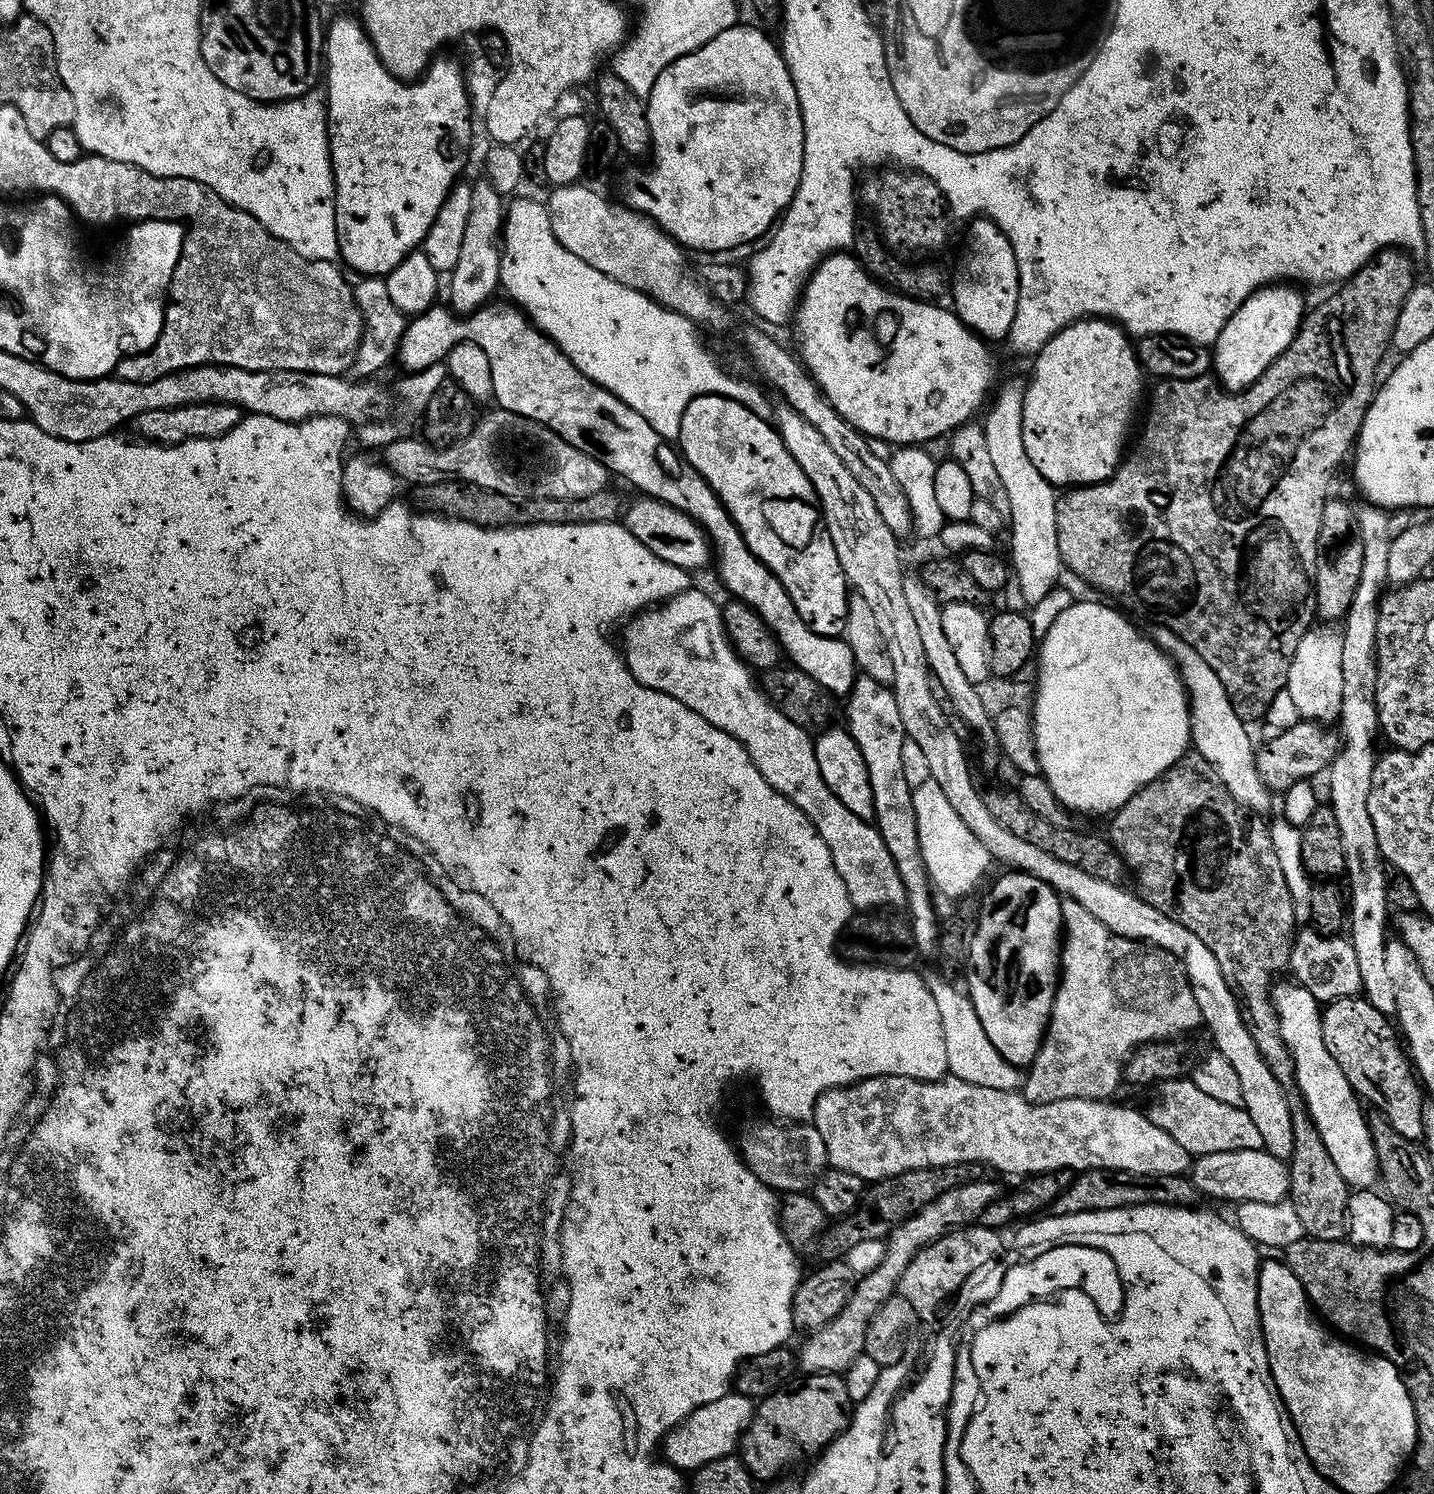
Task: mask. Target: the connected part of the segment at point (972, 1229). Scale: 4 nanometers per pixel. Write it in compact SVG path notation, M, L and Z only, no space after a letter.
M977 1222L971 1226L955 1228L955 1230L942 1238L938 1238L933 1244L927 1244L906 1266L906 1270L900 1279L898 1294L914 1306L914 1314L917 1321L927 1325L938 1318L938 1306L945 1304L950 1294L958 1290L958 1286L965 1277L974 1274L978 1266L986 1261L993 1261L997 1254L1002 1254L1006 1249L1006 1243L999 1231L995 1228L985 1228Z

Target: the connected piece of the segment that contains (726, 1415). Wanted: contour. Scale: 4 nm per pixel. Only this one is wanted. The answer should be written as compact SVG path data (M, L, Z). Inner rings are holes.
M735 1390L725 1392L722 1398L714 1398L714 1402L706 1402L706 1406L698 1406L698 1410L665 1434L662 1441L663 1459L680 1469L681 1473L691 1474L697 1468L706 1466L706 1462L733 1455L740 1443L740 1435L752 1420L753 1407L750 1397Z

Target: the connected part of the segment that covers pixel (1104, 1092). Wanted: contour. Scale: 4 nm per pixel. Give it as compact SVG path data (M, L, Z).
M1064 898L1060 901L1060 914L1062 917L1062 971L1058 977L1056 997L1052 1003L1052 1015L1048 1017L1048 1026L1044 1030L1044 1038L1040 1042L1038 1054L1033 1058L1030 1067L1027 1069L1027 1080L1022 1089L1022 1095L1031 1104L1045 1104L1046 1102L1058 1102L1062 1098L1086 1098L1087 1100L1107 1100L1113 1094L1119 1084L1122 1084L1122 1073L1125 1061L1140 1047L1141 1044L1148 1044L1152 1041L1169 1040L1183 1037L1195 1024L1201 1023L1200 1007L1194 998L1194 990L1190 986L1187 974L1184 973L1184 966L1178 957L1162 950L1153 944L1146 944L1142 940L1131 940L1114 934L1086 906L1078 906L1078 902L1071 898Z

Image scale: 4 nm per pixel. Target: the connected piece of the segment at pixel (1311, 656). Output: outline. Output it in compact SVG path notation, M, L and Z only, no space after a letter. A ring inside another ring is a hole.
M1311 628L1298 642L1298 650L1290 662L1287 689L1300 717L1313 722L1335 721L1342 702L1342 642L1339 631L1328 632Z

